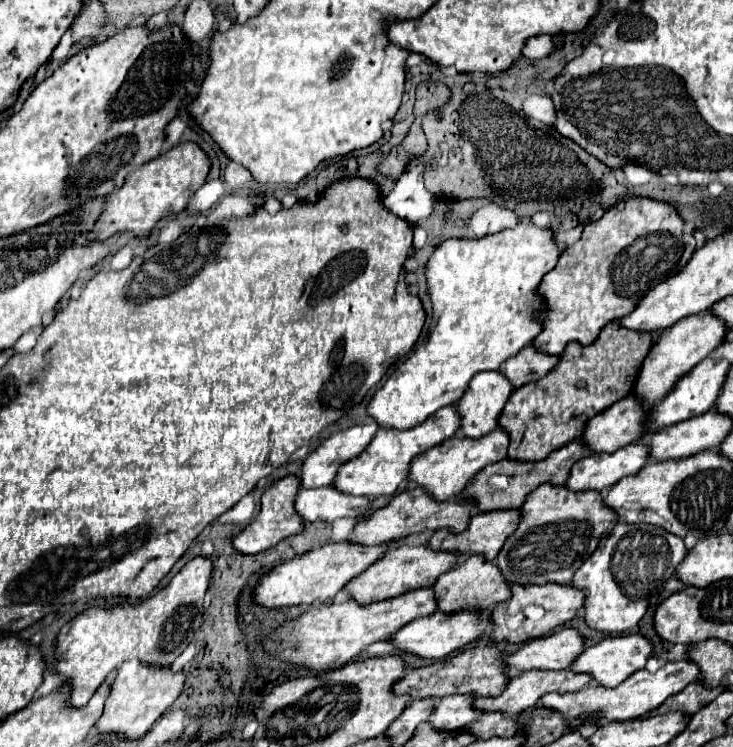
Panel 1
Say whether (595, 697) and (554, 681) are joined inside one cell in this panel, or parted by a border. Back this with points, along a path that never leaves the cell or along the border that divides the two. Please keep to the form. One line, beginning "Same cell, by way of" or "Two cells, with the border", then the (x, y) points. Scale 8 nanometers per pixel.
Two cells, with the border (540, 705), (541, 698), (547, 694), (578, 692), (594, 683)

